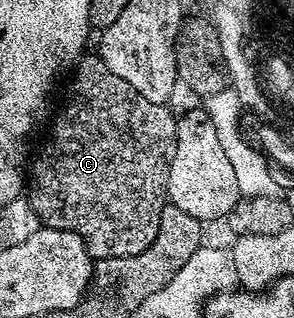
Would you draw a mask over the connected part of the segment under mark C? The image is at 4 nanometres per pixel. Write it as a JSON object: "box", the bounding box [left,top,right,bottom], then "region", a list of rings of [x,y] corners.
{"box":[29,56,177,259],"region":[[[98,56],[80,57],[77,65],[74,67],[71,78],[71,91],[67,94],[67,103],[59,110],[59,115],[55,118],[55,127],[51,130],[51,139],[43,146],[43,151],[39,154],[39,159],[34,162],[29,170],[29,199],[31,206],[39,214],[42,225],[51,226],[53,229],[75,230],[80,234],[87,246],[87,252],[92,259],[101,258],[124,258],[125,256],[137,256],[153,244],[157,236],[157,228],[161,224],[161,212],[167,198],[167,173],[171,167],[171,161],[175,155],[175,145],[177,144],[177,118],[173,113],[171,115],[171,106],[162,102],[145,100],[133,84],[125,84],[121,76],[114,74],[103,59]]]}

